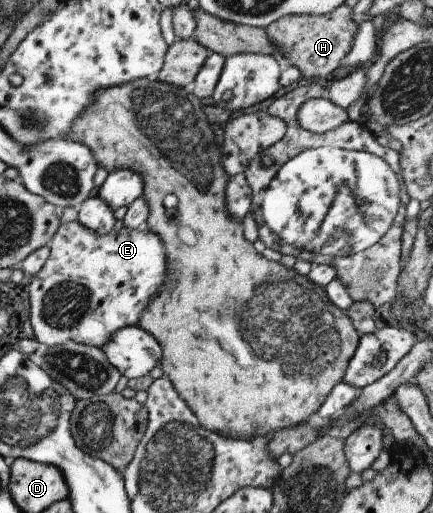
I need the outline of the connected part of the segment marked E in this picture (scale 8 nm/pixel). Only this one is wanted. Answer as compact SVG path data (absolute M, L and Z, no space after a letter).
M76 220L62 224L48 246L50 255L47 262L26 284L34 338L45 346L59 346L72 340L102 347L113 333L123 327L137 325L146 304L157 294L165 278L167 257L162 240L148 229L130 229L119 223L108 235L99 236Z

